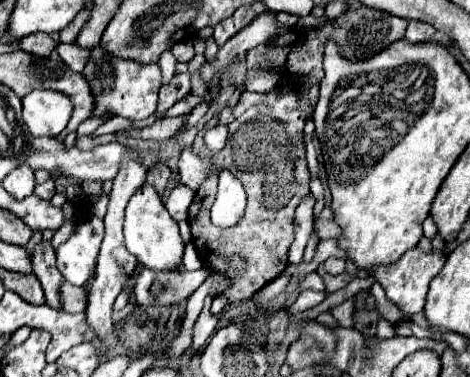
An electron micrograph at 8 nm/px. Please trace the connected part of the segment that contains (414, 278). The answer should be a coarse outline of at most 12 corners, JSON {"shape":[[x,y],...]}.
{"shape":[[444,239],[432,254],[408,250],[368,274],[404,314],[424,310],[430,280],[444,266]]}

